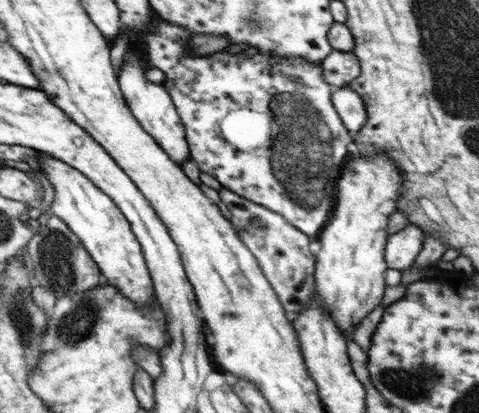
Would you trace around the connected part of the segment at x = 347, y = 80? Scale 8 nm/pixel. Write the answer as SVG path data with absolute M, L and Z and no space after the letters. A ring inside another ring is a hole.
M333 50L320 63L324 80L334 89L350 86L361 73L358 57L353 51Z

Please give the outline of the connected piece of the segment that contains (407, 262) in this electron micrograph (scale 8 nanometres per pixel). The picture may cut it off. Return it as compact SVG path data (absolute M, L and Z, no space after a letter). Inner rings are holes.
M412 223L388 236L384 251L387 268L401 272L409 268L422 250L424 241L425 233Z

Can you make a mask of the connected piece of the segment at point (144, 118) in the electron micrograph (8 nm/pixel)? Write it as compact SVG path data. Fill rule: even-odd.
M126 54L126 60L122 65L118 80L121 81L122 92L125 93L125 100L133 115L137 117L146 132L153 136L153 139L162 146L179 165L184 164L191 158L188 138L185 136L185 125L178 114L177 107L170 100L169 91L163 86L156 86L153 81L144 78L142 60L138 54Z

